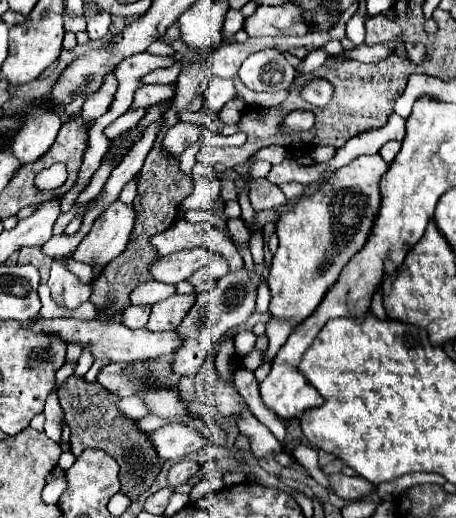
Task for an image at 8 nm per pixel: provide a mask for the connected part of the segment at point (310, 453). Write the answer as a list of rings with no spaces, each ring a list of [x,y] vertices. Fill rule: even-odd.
[[[300,444],[293,450],[292,454],[308,469],[308,473],[314,477],[316,483],[320,483],[322,487],[326,487],[330,491],[328,479],[326,479],[326,475],[318,467],[318,457],[316,457],[316,450],[314,448]]]

